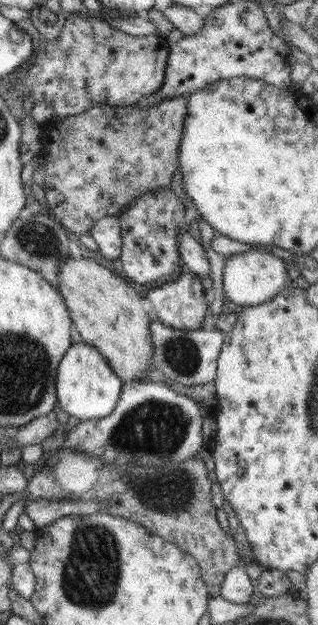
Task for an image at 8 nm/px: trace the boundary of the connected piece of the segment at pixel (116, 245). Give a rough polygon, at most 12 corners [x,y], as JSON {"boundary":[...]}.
{"boundary":[[103,217],[89,232],[104,263],[120,257],[121,228]]}

